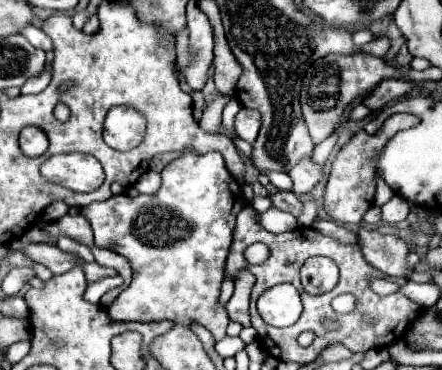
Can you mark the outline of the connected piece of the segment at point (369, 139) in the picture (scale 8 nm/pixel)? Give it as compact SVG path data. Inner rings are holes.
M392 115L384 123L384 127L382 127L382 131L378 135L368 135L366 131L360 131L340 149L332 162L328 177L329 181L326 184L326 201L324 201L324 211L330 215L332 221L342 223L342 225L362 223L362 215L372 205L374 191L376 191L374 159L376 159L378 151L382 151L386 141L390 137L394 137L398 131L410 129L414 125L418 125L418 117L416 115Z

